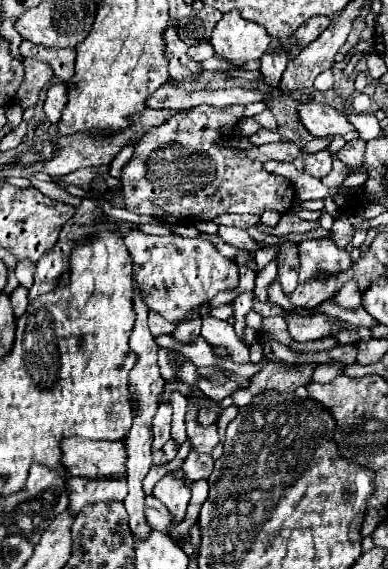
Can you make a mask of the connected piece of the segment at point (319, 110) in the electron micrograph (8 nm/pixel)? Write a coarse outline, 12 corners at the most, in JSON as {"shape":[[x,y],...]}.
{"shape":[[323,102],[297,106],[305,130],[315,136],[353,132],[353,124]]}

